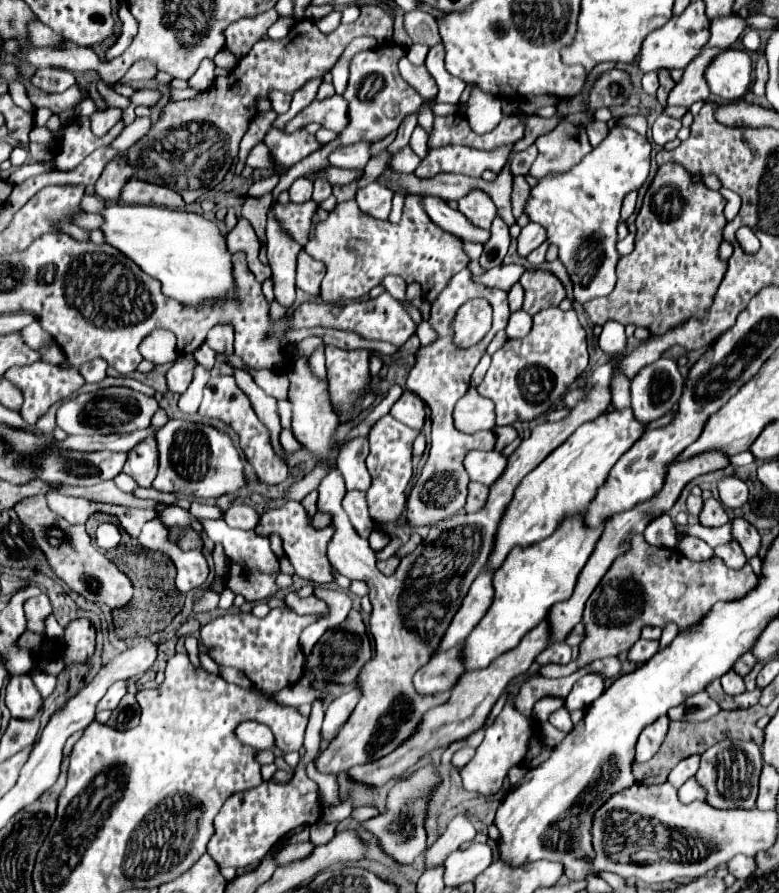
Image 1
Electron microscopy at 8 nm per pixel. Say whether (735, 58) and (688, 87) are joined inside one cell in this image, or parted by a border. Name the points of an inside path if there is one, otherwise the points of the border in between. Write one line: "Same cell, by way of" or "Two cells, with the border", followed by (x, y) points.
Two cells, with the border (712, 97), (710, 88), (706, 83), (705, 70), (710, 61), (720, 52)

